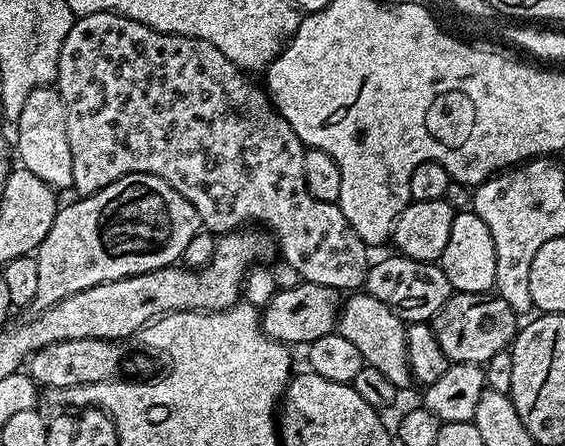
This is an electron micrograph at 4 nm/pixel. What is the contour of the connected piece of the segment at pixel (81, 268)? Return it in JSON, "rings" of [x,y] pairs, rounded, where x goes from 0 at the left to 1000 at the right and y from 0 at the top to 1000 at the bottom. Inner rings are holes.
{"rings":[[[230,388],[193,410],[193,419],[172,428],[163,442],[133,446],[127,460],[113,457],[94,491],[94,509],[87,509],[87,527],[80,527],[65,561],[65,661],[51,686],[53,700],[62,706],[78,702],[108,670],[179,635],[212,630],[312,592],[342,527],[354,518],[356,498],[342,455],[335,455],[335,446],[292,401],[269,388]]]}

